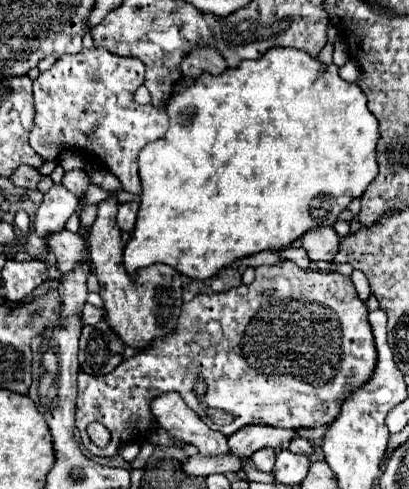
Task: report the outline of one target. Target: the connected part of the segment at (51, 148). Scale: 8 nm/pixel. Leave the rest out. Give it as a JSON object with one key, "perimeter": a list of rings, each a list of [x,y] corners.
{"perimeter":[[[89,48],[81,50],[73,56],[61,56],[51,70],[41,72],[33,82],[35,94],[35,128],[31,130],[29,144],[43,158],[53,160],[61,150],[81,148],[97,156],[97,160],[111,170],[123,184],[125,192],[137,194],[141,192],[141,182],[137,174],[137,156],[141,148],[167,132],[167,112],[165,108],[157,108],[151,104],[139,106],[133,102],[133,92],[143,84],[145,64],[139,58],[117,56],[107,52],[105,48]]]}

